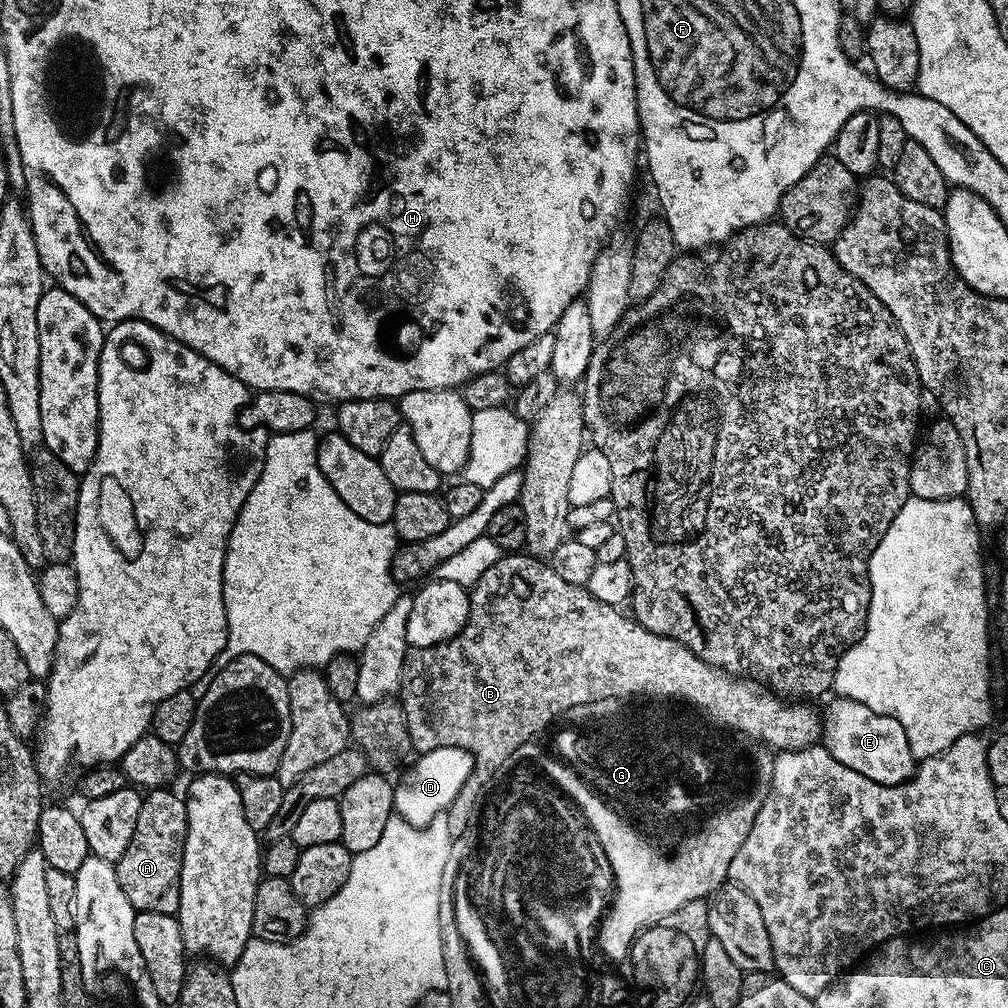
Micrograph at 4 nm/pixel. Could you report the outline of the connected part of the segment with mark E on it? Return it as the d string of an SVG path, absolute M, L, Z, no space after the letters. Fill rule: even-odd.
M836 698L833 701L828 708L828 716L826 712L826 723L822 728L822 744L828 753L838 758L842 766L858 770L858 774L870 778L870 782L886 786L906 783L915 772L918 761L912 755L906 730L902 730L902 722L893 716L878 714L857 700Z

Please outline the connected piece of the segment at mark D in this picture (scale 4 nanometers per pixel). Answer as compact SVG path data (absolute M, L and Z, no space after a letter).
M439 748L417 755L415 760L416 765L395 781L394 812L405 824L423 826L435 816L447 813L454 798L458 798L458 790L462 790L472 773L472 755L461 748Z

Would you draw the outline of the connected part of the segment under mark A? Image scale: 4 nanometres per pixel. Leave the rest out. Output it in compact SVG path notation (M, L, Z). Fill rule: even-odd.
M167 787L153 788L141 799L138 810L138 826L134 826L134 838L130 838L130 846L126 846L126 854L115 863L118 874L118 886L122 886L122 891L126 893L126 898L130 898L130 906L134 906L137 912L153 912L154 914L170 914L175 916L180 905L180 875L182 874L182 858L184 857L184 847L186 846L186 834L188 833L188 805L183 795L175 796L168 792Z

